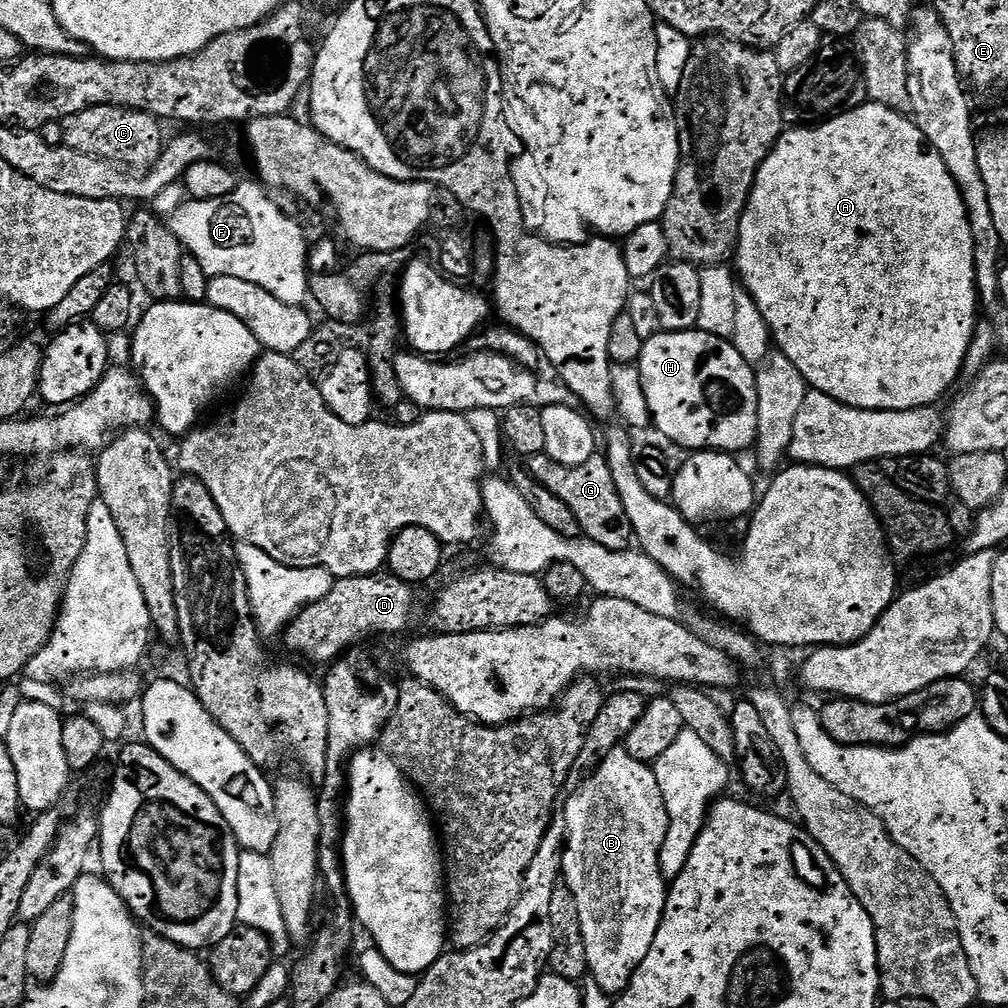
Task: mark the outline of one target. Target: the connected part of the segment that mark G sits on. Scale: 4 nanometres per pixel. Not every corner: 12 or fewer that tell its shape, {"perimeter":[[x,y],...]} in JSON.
{"perimeter":[[603,455],[562,466],[527,457],[538,483],[570,506],[581,533],[615,552],[633,543]]}

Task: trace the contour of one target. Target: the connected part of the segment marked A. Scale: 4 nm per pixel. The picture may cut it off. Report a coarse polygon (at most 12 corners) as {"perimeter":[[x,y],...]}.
{"perimeter":[[866,102],[785,131],[734,268],[809,389],[961,379],[974,234]]}

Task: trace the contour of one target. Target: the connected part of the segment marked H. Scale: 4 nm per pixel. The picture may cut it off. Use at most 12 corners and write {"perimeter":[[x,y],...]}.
{"perimeter":[[661,331],[638,365],[652,424],[687,450],[758,434],[731,340]]}

